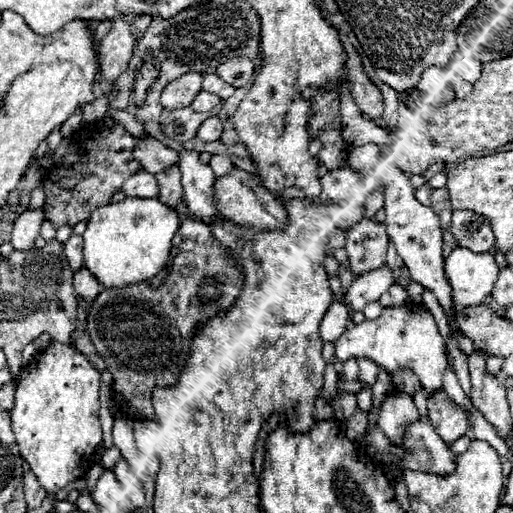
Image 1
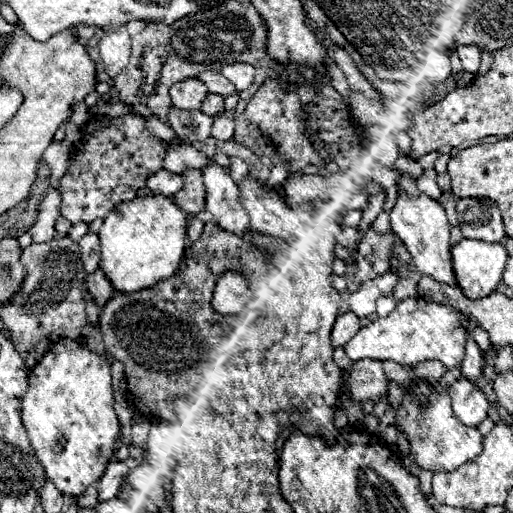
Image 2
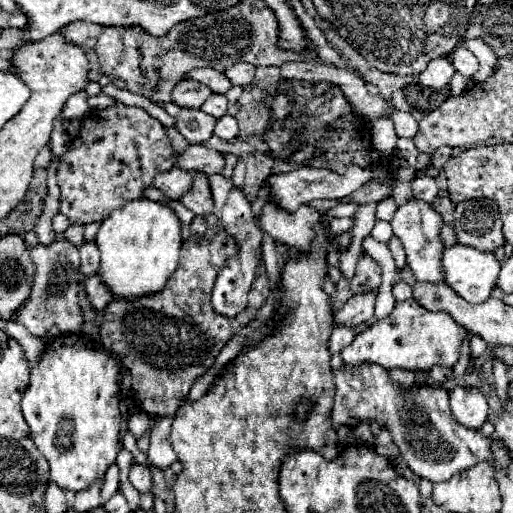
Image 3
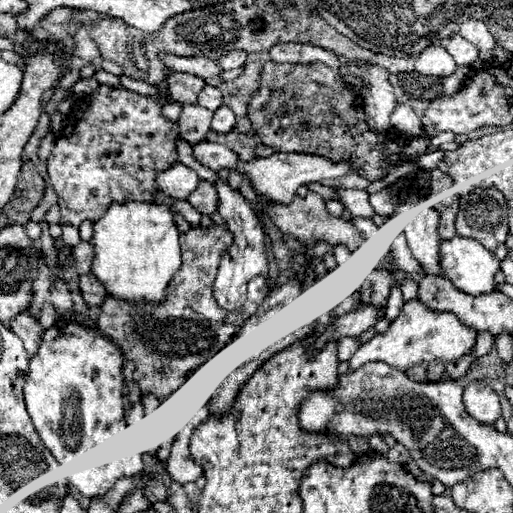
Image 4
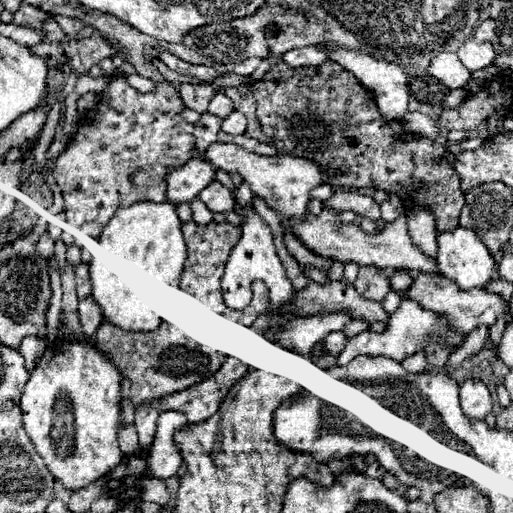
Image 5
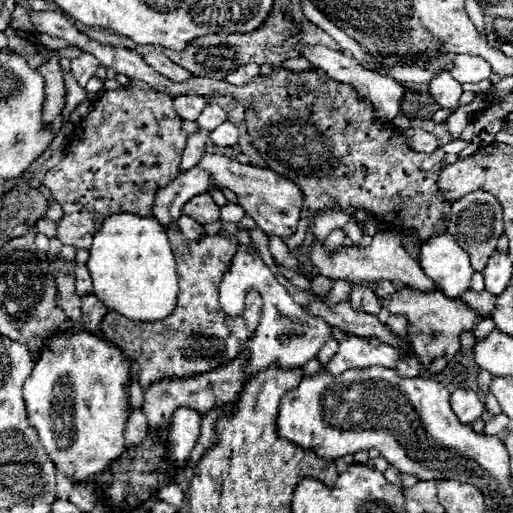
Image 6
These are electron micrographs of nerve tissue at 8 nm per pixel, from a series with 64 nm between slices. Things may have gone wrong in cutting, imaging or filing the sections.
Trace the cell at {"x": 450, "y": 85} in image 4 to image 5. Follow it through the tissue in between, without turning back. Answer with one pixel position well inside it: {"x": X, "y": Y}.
{"x": 456, "y": 98}

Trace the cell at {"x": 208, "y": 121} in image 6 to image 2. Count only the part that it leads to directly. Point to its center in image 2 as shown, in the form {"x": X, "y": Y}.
{"x": 213, "y": 106}

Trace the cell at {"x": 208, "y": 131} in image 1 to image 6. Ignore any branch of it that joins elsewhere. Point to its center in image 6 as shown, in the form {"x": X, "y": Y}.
{"x": 227, "y": 135}

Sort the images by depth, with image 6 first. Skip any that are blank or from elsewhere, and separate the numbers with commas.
6, 5, 4, 3, 2, 1

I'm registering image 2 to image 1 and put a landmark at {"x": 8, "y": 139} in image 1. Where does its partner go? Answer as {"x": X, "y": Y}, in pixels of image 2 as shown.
{"x": 23, "y": 135}

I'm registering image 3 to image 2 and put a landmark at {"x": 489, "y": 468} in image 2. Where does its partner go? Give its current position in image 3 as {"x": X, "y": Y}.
{"x": 487, "y": 471}

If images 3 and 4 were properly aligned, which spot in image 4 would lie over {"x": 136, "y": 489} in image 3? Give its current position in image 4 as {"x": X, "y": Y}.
{"x": 155, "y": 502}

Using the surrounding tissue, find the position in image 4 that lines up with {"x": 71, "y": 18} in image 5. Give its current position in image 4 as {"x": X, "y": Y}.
{"x": 49, "y": 21}

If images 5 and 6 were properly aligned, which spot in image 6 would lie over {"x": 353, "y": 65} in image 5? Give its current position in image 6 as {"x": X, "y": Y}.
{"x": 350, "y": 78}

